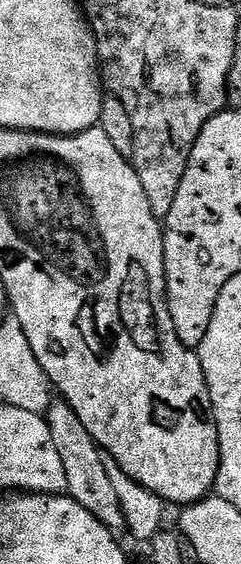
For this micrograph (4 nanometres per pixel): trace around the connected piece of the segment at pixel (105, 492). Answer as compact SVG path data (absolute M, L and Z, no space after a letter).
M52 400L45 416L49 435L53 435L53 443L57 446L57 451L61 454L61 463L65 467L67 493L74 501L81 503L81 507L85 507L85 511L89 511L89 515L93 515L93 519L97 519L105 528L110 529L116 535L122 534L127 527L125 515L121 511L117 491L114 490L109 474L101 464L103 450L99 448L93 435L85 431L85 423L77 419L77 415L66 401Z

